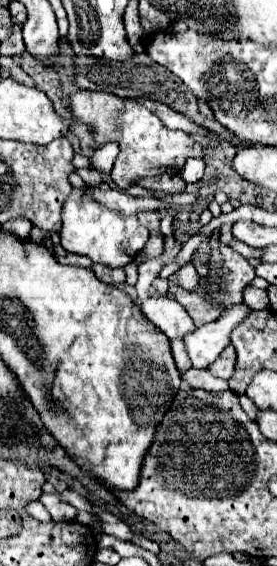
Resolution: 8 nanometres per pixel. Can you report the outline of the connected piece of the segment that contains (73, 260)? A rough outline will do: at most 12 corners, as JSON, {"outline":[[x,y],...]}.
{"outline":[[54,247],[54,255],[60,263],[90,267],[92,261],[82,255],[74,255]]}

